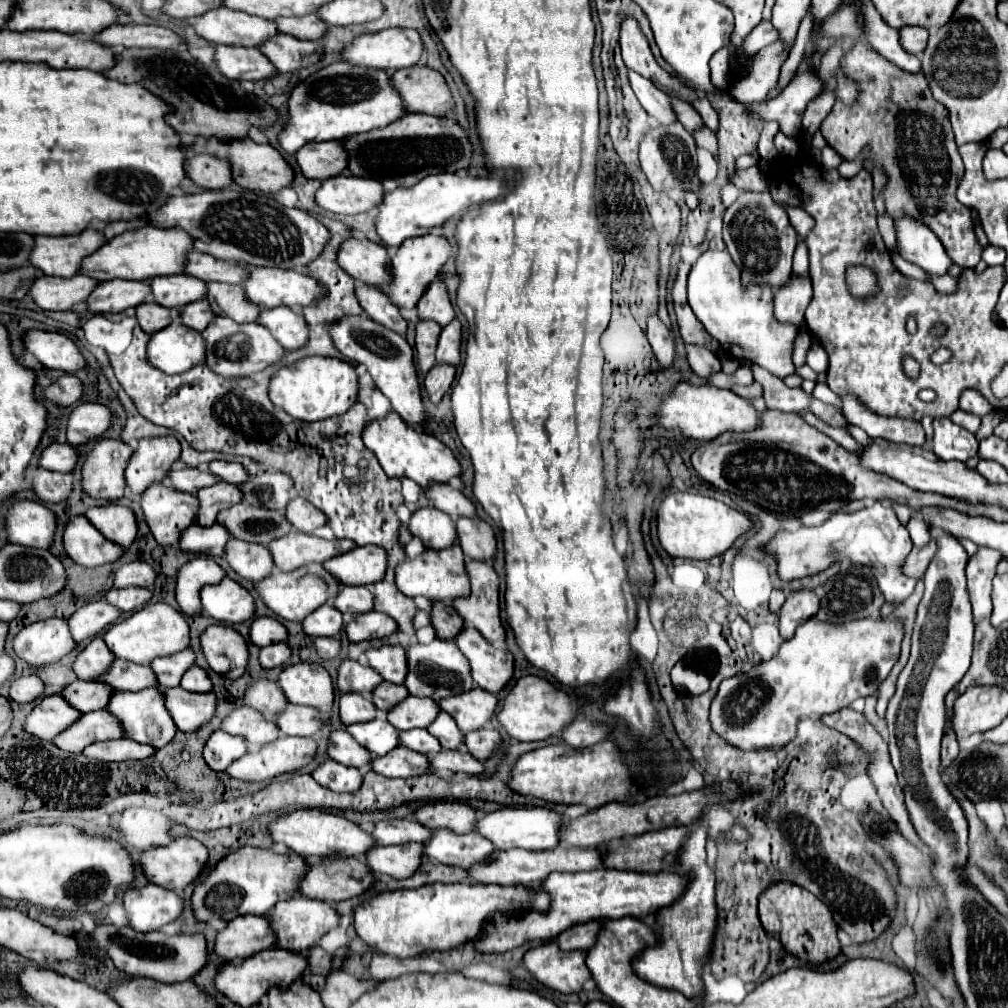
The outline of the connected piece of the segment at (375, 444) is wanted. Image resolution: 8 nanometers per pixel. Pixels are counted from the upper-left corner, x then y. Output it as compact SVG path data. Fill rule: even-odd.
M390 411L384 419L368 421L362 429L362 441L378 457L382 469L390 477L408 477L416 481L420 487L428 487L430 481L444 483L460 475L460 465L456 457L442 441L404 423L394 411Z

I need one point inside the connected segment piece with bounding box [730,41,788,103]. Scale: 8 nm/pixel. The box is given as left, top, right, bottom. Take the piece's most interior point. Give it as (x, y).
(763, 77)

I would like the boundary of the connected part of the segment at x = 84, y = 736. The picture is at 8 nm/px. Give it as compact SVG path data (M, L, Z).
M102 711L84 713L76 723L66 727L60 735L52 739L52 743L68 753L80 753L86 745L106 739L120 739L122 729L118 729L118 721L114 723L112 717Z

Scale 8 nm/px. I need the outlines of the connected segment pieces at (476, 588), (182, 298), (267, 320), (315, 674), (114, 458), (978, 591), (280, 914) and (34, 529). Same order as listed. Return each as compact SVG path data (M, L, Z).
M466 561L470 577L470 595L452 601L454 611L490 643L504 641L504 627L498 607L498 575L488 561Z
M184 273L152 277L150 287L152 287L154 301L164 307L186 305L190 301L202 299L202 293L206 293L204 281L194 281L194 277L186 277Z
M290 307L262 309L256 321L258 325L266 327L284 349L298 349L308 341L308 327L304 317Z
M316 663L286 665L278 675L278 685L294 705L310 705L330 711L334 703L334 685L328 671Z
M98 439L80 463L80 487L94 499L118 501L124 495L124 467L132 447L118 439Z
M980 547L968 565L968 595L972 603L972 617L978 625L982 619L990 619L992 613L992 579L1002 555L994 549Z
M294 895L292 899L280 901L274 905L274 909L268 913L268 921L270 921L270 927L276 937L276 947L298 953L298 951L314 945L322 935L326 935L332 927L336 927L338 915L324 901L314 901L314 899L304 899L304 897Z
M20 499L4 515L4 529L8 543L48 549L52 543L56 517L38 501Z

